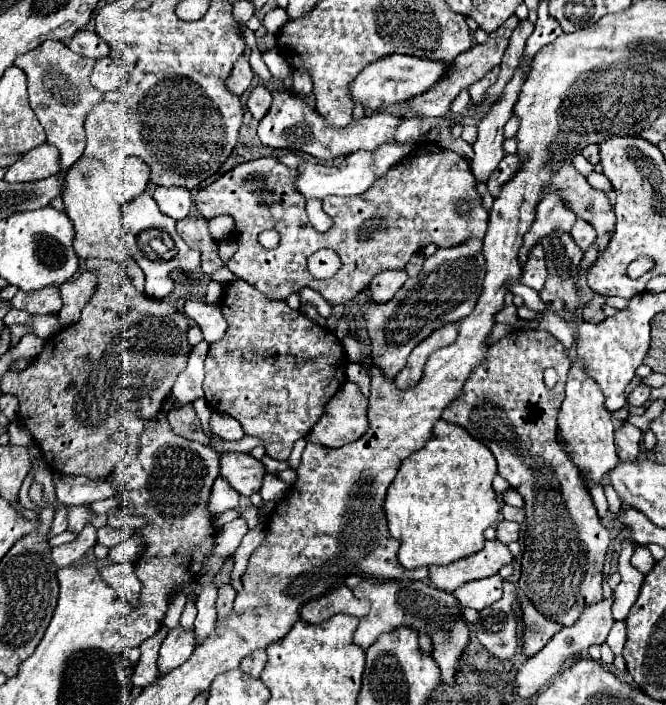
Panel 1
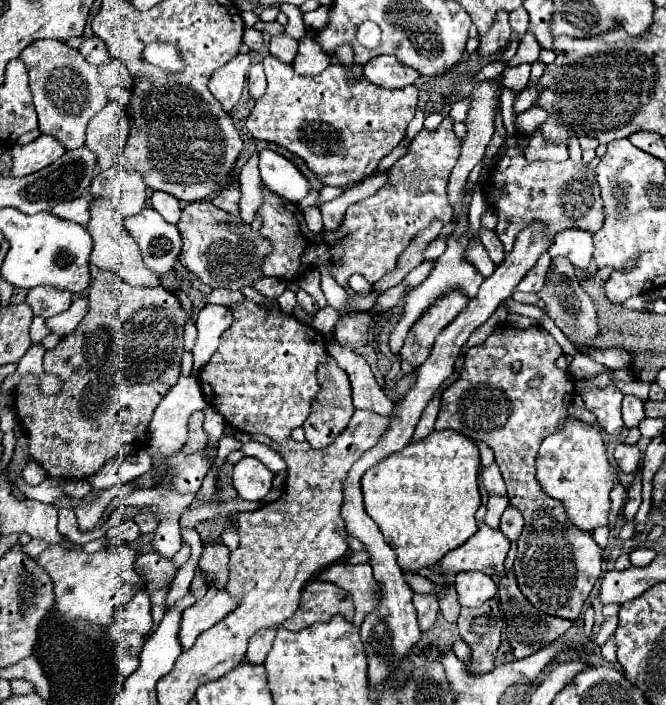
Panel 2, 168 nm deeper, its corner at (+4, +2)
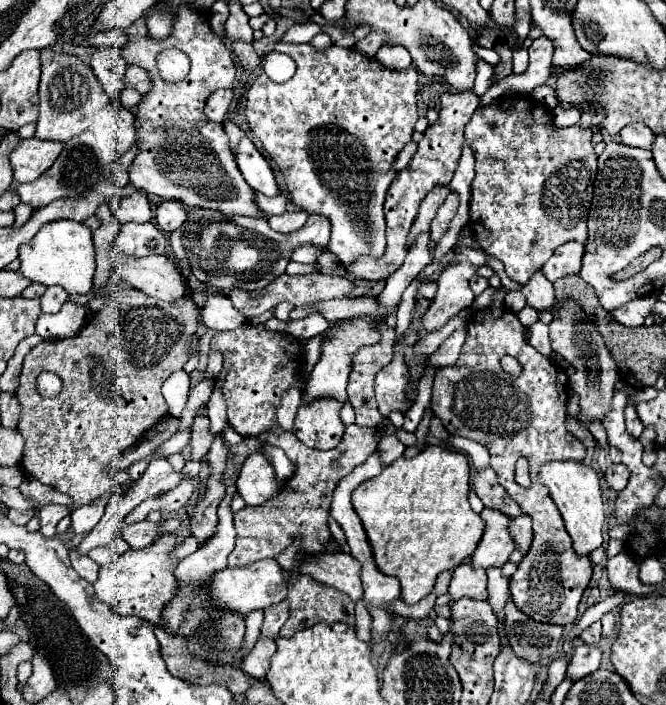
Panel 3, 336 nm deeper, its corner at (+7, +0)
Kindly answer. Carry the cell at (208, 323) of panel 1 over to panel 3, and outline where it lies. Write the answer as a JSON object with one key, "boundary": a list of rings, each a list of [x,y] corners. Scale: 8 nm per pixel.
{"boundary":[[[211,295],[201,309],[201,323],[215,331],[229,331],[243,325],[247,317],[233,307],[225,295]]]}

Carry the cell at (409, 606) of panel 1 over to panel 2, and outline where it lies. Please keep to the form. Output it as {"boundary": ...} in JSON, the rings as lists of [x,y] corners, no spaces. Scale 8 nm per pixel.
{"boundary":[[[336,563],[336,565],[330,565],[324,573],[320,573],[318,579],[336,583],[354,597],[356,615],[352,623],[356,629],[360,629],[364,617],[372,613],[372,609],[380,603],[380,597],[382,597],[380,587],[374,581],[374,573],[368,563],[358,563],[358,565]]]}

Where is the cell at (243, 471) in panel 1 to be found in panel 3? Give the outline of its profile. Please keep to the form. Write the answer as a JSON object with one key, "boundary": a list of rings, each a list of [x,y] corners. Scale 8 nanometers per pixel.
{"boundary":[[[263,453],[247,457],[237,479],[237,491],[247,505],[261,505],[279,493],[273,465],[267,457],[263,457]]]}

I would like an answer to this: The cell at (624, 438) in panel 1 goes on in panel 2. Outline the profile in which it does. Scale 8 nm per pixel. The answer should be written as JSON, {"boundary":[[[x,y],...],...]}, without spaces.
{"boundary":[[[620,443],[614,451],[614,459],[618,463],[618,467],[624,473],[632,473],[638,469],[638,461],[640,461],[640,449],[638,445],[628,445],[628,443]]]}

